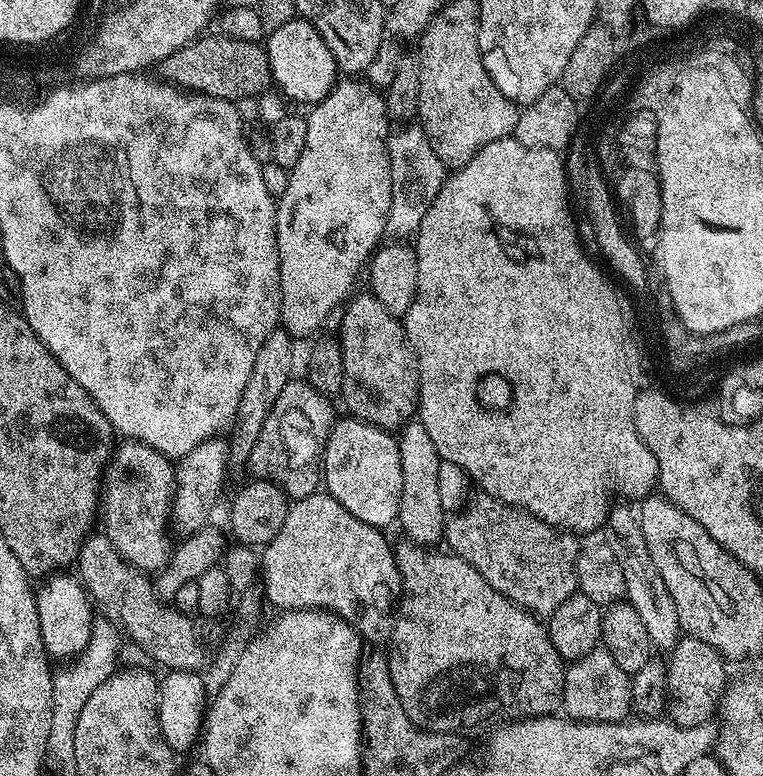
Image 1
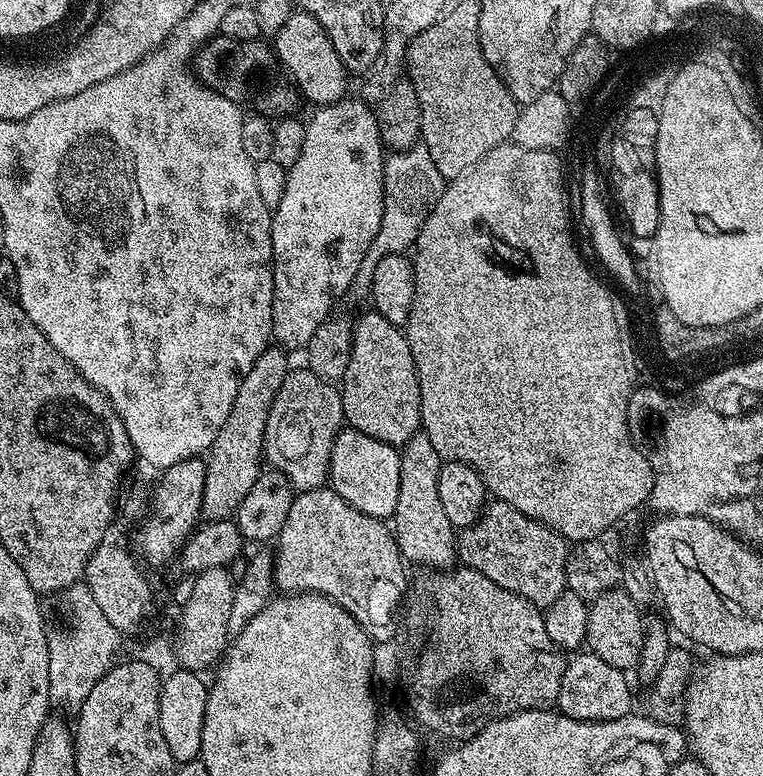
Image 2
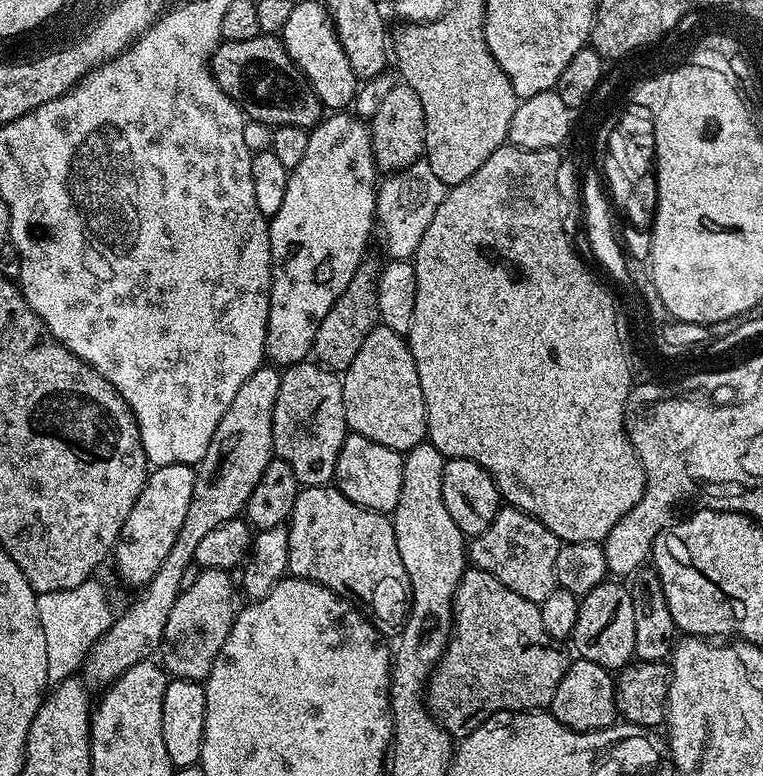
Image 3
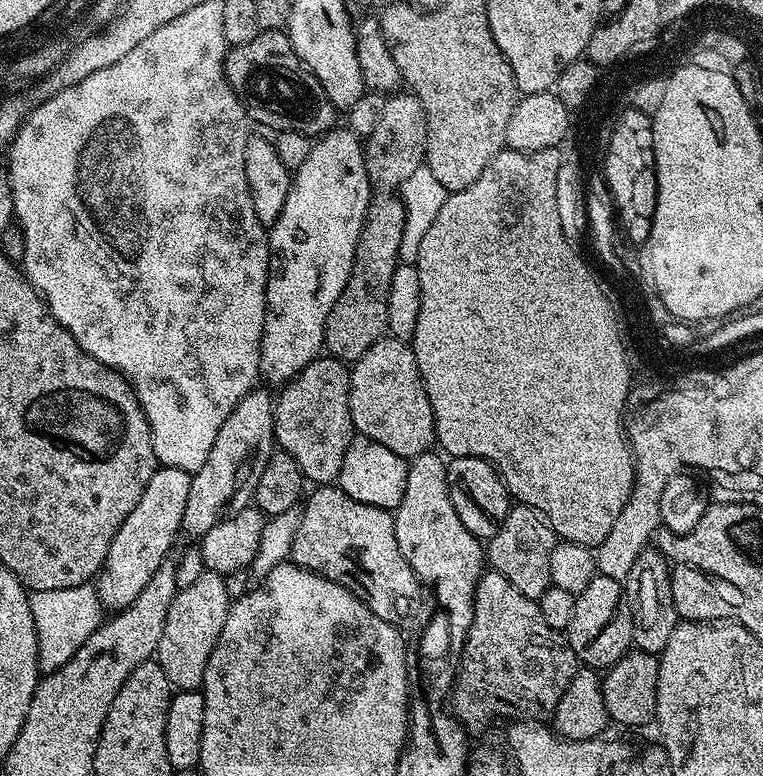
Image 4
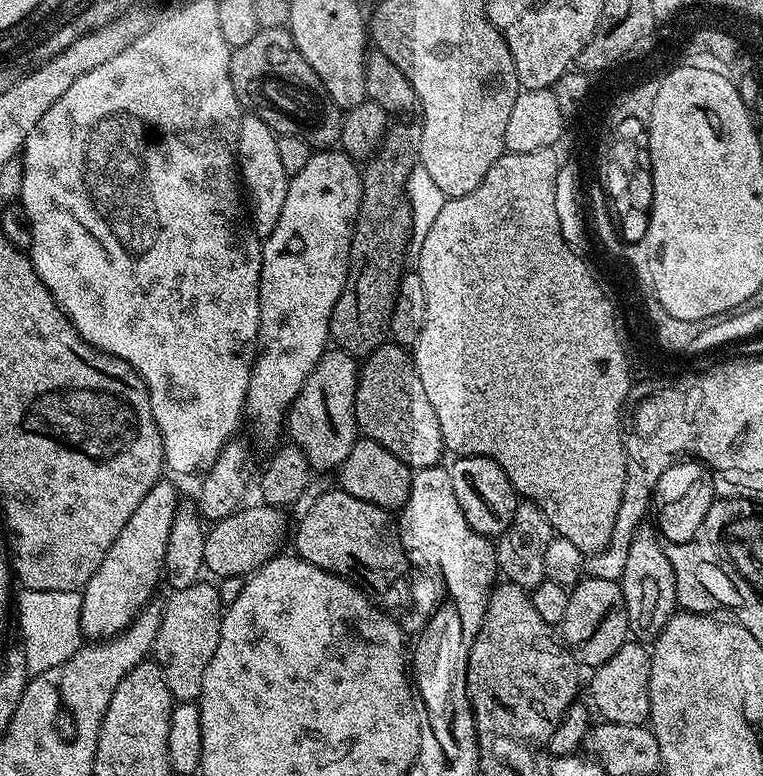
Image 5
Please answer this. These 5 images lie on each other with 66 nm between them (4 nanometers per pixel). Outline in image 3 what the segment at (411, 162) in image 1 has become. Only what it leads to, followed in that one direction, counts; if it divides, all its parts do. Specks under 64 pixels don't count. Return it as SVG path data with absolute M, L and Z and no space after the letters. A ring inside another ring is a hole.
M421 158L413 162L404 171L385 175L379 181L376 194L376 218L379 227L388 231L388 256L394 260L407 260L415 257L418 242L422 242L422 234L426 234L426 226L430 226L430 218L434 218L434 210L442 206L442 198L446 185L430 170L427 159Z

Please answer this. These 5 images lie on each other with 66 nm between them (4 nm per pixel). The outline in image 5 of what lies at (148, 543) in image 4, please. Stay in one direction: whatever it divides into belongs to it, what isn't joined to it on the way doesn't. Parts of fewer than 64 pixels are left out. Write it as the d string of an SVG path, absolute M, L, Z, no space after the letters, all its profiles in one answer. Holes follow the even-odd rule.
M162 478L150 494L142 498L138 510L130 514L130 522L122 526L122 534L114 538L114 546L110 546L106 558L102 558L102 566L94 570L90 582L86 582L80 592L80 631L89 641L99 642L117 636L153 599L152 591L162 580L164 555L177 509L176 488L168 478Z

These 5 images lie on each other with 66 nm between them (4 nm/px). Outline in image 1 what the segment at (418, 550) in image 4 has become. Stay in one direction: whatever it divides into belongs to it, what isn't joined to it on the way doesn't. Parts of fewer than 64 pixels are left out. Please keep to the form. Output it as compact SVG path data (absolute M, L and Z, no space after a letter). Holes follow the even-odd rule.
M418 418L408 420L399 429L400 457L402 458L402 498L398 524L404 527L403 535L413 544L436 546L441 543L446 513L438 498L438 466L441 459L434 450L434 442L426 426Z

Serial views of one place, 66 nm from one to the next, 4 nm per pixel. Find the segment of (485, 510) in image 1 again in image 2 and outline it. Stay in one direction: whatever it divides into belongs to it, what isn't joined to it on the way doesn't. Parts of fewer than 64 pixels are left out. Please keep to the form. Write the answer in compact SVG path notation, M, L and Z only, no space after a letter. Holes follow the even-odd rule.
M493 499L485 507L484 513L470 527L459 529L456 537L456 554L463 567L478 570L478 574L486 574L486 578L490 578L490 582L498 582L502 590L510 590L526 598L541 610L548 608L550 602L558 598L558 594L566 591L567 580L564 567L569 551L569 545L563 536L550 530L546 525L539 524L537 520L531 520L526 514L514 510L514 506L498 499Z

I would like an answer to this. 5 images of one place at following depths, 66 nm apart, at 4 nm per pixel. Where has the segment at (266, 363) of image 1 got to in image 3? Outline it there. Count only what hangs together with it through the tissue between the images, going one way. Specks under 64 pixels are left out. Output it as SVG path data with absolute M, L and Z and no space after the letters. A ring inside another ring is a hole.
M261 366L242 382L238 394L234 397L234 402L222 414L222 422L218 422L218 430L214 430L214 438L210 438L210 446L206 446L206 454L195 465L196 481L194 482L194 494L190 498L190 510L186 510L186 522L182 522L182 530L178 530L178 538L174 546L170 546L170 554L158 566L158 574L150 578L148 584L143 585L140 597L125 610L117 615L112 624L94 642L94 646L89 650L88 656L82 665L82 676L85 676L92 684L107 686L113 680L118 679L123 672L130 670L138 662L149 659L152 651L159 649L164 642L164 631L166 630L166 618L170 618L170 610L174 602L180 597L181 577L183 571L193 567L198 550L198 542L214 530L214 526L222 526L222 522L237 519L243 513L244 507L248 505L250 494L254 494L254 486L258 486L258 478L262 478L262 470L274 459L272 451L272 419L274 418L274 402L278 402L278 386L280 385L281 369L276 366Z

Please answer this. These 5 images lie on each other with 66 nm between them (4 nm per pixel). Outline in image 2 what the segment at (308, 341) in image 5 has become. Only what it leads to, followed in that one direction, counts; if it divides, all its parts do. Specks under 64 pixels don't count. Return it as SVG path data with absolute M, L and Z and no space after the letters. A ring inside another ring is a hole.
M345 98L337 104L325 104L317 107L316 112L306 124L306 143L302 145L302 154L298 162L288 169L286 178L286 194L282 194L282 202L272 212L272 277L274 278L274 314L272 315L272 340L285 350L303 349L310 338L314 338L314 330L322 326L324 320L333 315L332 307L336 299L351 286L357 283L362 266L362 258L366 258L366 250L370 250L370 242L374 242L374 234L378 234L378 226L382 226L382 206L384 205L384 162L386 148L379 134L377 113L359 98Z

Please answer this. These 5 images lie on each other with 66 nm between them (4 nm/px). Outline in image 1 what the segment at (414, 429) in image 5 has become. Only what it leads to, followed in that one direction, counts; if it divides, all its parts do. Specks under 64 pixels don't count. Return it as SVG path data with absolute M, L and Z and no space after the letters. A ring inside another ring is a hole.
M370 292L355 293L343 307L340 320L338 343L343 354L343 380L341 401L344 400L347 412L351 417L368 424L378 425L389 430L399 429L413 417L416 401L419 399L419 380L417 362L412 348L405 338L403 323L389 314L384 306Z

